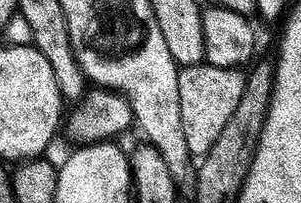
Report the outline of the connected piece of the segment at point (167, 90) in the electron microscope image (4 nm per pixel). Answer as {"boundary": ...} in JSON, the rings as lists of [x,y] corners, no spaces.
{"boundary":[[[67,22],[74,55],[81,66],[83,77],[100,90],[111,91],[123,96],[132,110],[133,121],[145,136],[145,141],[160,150],[166,159],[172,176],[178,184],[184,184],[193,177],[194,160],[185,139],[180,109],[181,69],[172,56],[164,32],[153,27],[146,38],[146,45],[140,47],[130,58],[112,58],[105,54],[85,50],[78,46],[78,34],[74,34],[74,22]]]}

